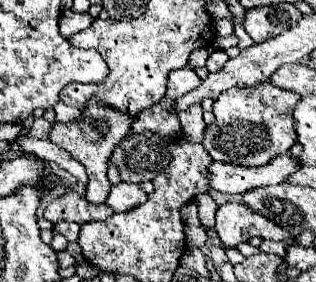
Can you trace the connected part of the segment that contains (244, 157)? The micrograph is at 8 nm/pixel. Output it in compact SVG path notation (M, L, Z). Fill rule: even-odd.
M264 81L254 89L230 89L214 101L216 125L206 129L202 145L212 159L224 159L246 167L266 165L274 157L288 153L296 143L292 111L298 101L300 97L296 93L278 89L270 85L270 81Z

